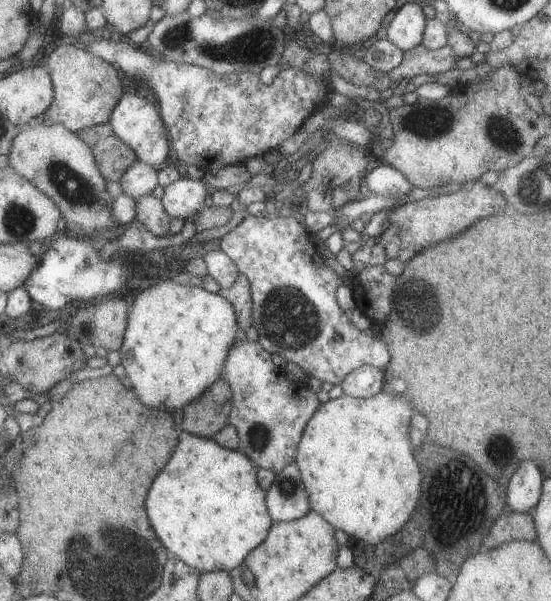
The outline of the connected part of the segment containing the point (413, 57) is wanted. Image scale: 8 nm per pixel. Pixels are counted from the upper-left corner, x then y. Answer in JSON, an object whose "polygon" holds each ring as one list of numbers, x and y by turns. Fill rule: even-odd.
{"polygon":[[422,43,403,52,402,62,387,72,392,86,398,84,402,78,410,79,416,74,435,75,456,68,459,58,447,44,438,50,428,50]]}

